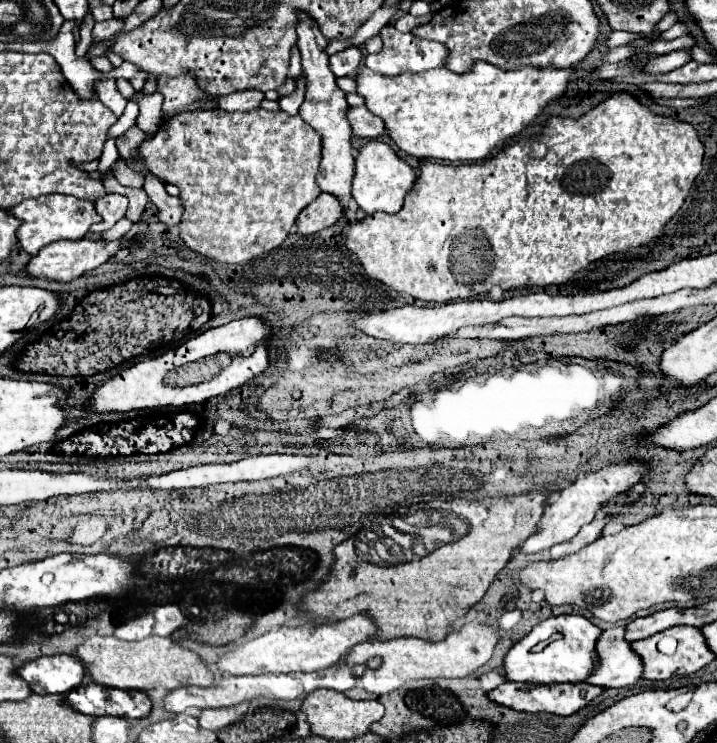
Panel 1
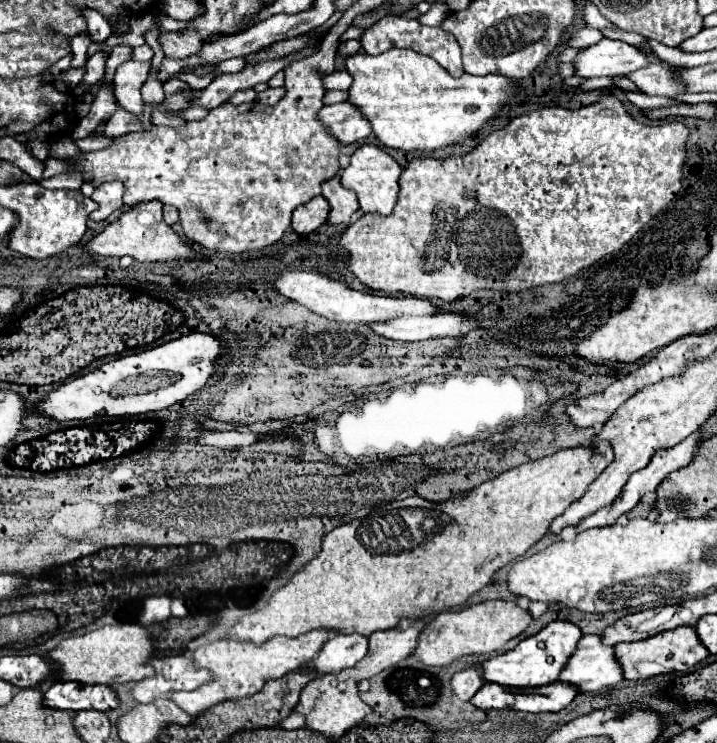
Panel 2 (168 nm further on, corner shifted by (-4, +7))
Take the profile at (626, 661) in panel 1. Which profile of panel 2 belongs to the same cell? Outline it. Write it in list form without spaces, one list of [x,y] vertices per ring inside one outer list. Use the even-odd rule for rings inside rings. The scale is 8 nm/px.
[[[583,635],[557,681],[575,685],[579,693],[597,693],[615,687],[623,677],[613,659],[613,647],[605,647],[597,635]]]

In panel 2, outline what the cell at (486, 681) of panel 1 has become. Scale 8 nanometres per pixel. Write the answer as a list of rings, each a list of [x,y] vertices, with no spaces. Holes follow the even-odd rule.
[[[473,667],[469,669],[463,669],[463,671],[457,671],[453,677],[451,677],[451,691],[461,699],[461,701],[469,701],[481,687],[483,687],[483,679],[481,679],[481,673]]]

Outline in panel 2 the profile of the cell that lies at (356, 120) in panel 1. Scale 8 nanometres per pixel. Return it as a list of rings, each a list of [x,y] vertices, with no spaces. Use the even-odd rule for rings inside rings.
[[[349,103],[323,105],[317,113],[317,119],[325,125],[329,135],[345,145],[357,143],[371,135],[369,123],[365,123],[365,119],[361,119],[361,113],[355,107],[349,107]]]

